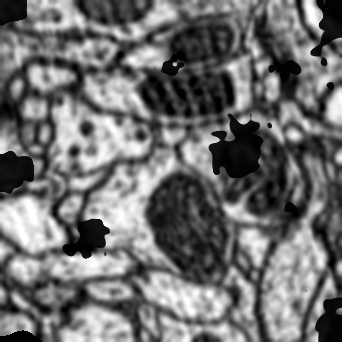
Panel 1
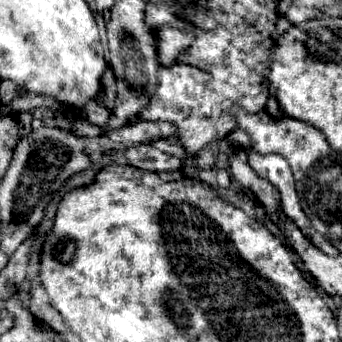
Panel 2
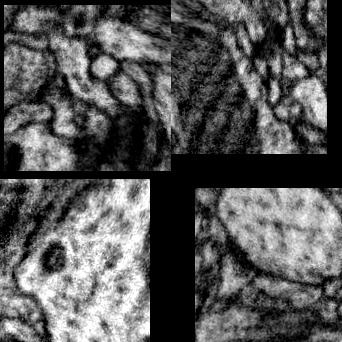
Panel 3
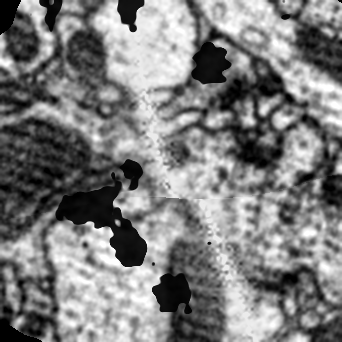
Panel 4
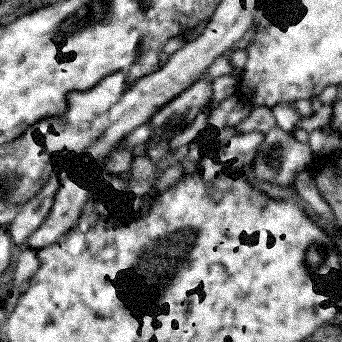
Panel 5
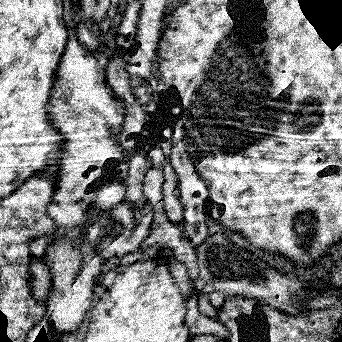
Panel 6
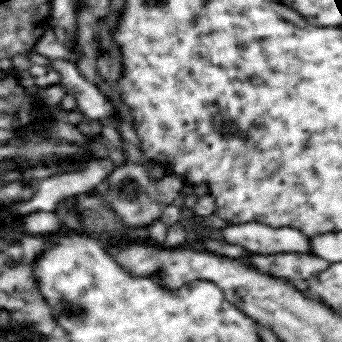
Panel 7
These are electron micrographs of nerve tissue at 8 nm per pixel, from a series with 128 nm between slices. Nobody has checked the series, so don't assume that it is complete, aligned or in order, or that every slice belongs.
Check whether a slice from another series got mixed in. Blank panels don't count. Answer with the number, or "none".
1

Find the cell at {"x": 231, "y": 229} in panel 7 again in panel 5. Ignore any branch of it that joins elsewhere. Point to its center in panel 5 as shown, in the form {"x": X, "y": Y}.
{"x": 72, "y": 194}

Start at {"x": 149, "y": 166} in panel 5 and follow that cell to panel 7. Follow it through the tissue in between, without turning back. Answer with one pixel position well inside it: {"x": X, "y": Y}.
{"x": 171, "y": 215}

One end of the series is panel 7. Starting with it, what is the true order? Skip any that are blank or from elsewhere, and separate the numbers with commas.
7, 5, 6, 2, 3, 4

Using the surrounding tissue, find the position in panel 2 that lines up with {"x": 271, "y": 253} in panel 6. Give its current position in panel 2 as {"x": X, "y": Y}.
{"x": 42, "y": 205}

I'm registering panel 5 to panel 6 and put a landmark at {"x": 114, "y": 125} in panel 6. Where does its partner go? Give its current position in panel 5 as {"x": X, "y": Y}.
{"x": 88, "y": 124}

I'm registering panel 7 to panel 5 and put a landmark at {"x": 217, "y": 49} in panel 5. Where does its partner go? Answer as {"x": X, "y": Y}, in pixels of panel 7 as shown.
{"x": 19, "y": 178}

